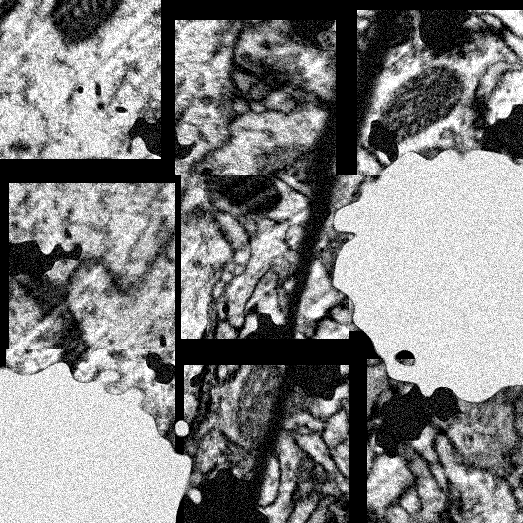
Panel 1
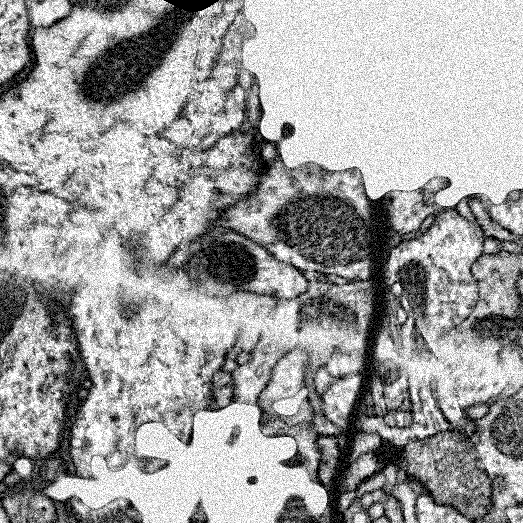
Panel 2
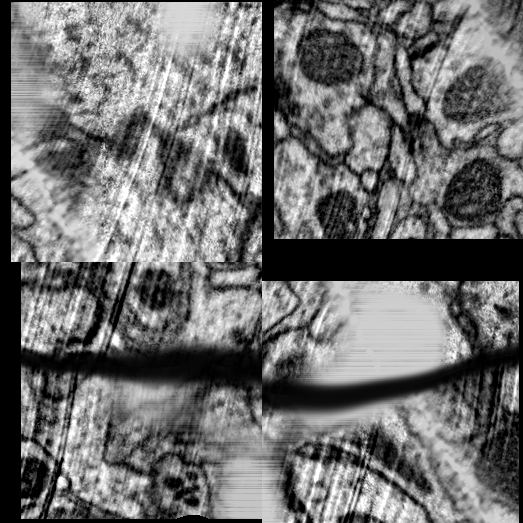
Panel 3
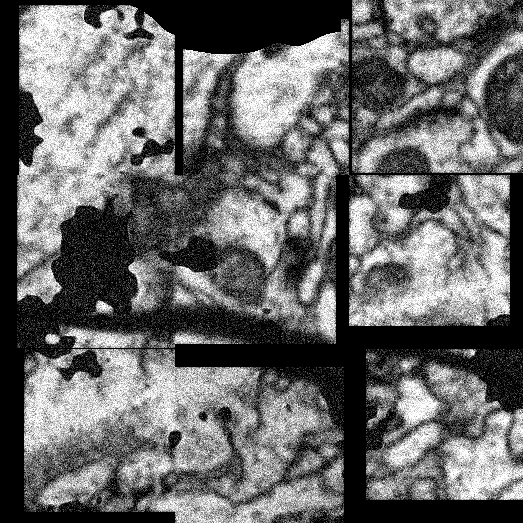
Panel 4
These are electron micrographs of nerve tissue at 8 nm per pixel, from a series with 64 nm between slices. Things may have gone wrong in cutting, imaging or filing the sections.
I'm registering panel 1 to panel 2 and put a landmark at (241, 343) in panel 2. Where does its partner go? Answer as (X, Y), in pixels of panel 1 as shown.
(238, 261)

